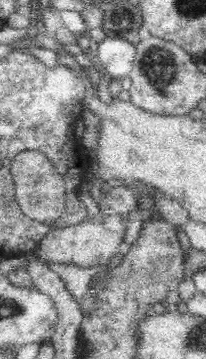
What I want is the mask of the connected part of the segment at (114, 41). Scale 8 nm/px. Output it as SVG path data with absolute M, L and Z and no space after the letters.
M110 36L94 44L93 54L96 64L103 66L113 79L122 80L133 69L136 47L126 37Z

